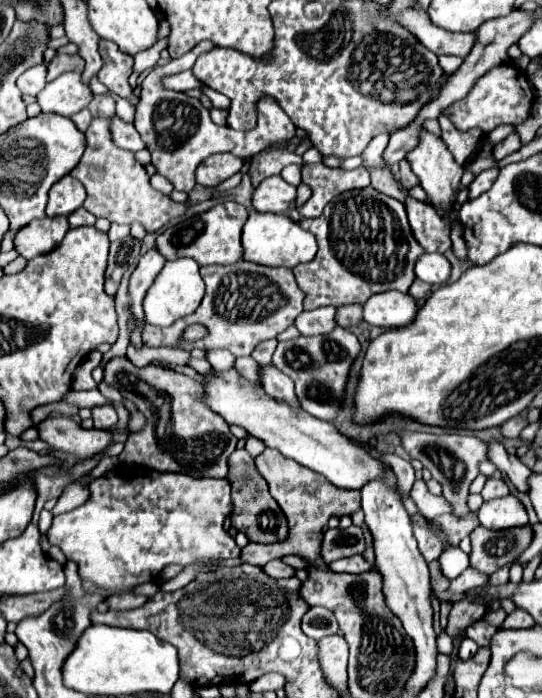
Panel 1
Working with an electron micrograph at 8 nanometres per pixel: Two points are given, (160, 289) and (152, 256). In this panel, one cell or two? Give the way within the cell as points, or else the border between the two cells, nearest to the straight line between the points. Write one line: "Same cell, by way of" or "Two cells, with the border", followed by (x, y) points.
Two cells, with the border (144, 323), (145, 317), (142, 301), (146, 296), (146, 291), (148, 291), (154, 279), (156, 279), (158, 273), (164, 268), (167, 260)

